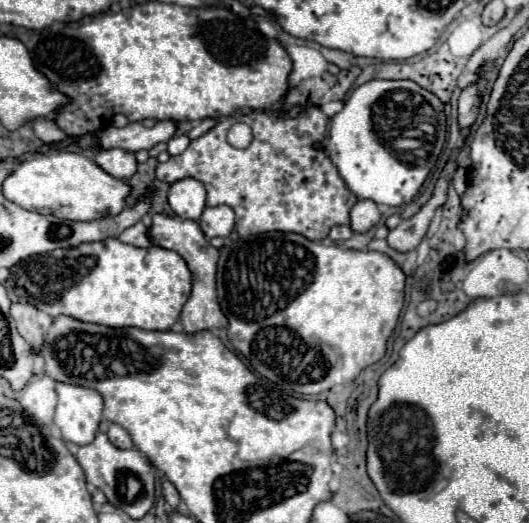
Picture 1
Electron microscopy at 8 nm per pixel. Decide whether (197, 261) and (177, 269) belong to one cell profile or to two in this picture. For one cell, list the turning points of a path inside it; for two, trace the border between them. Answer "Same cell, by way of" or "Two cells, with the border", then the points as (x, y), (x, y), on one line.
Two cells, with the border (152, 245), (177, 252), (185, 260), (191, 271), (191, 297), (183, 306), (179, 324)

